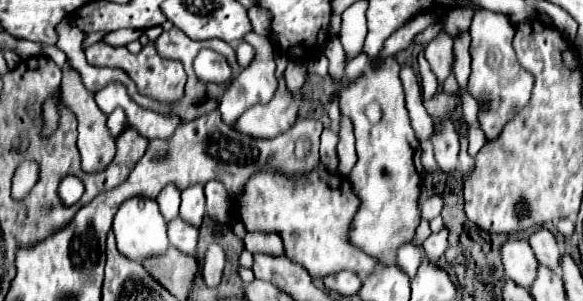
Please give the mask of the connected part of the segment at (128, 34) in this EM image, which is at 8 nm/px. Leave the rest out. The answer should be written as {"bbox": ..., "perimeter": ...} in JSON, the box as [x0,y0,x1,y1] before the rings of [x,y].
{"bbox":[104,29,142,45],"perimeter":[[[118,29],[118,31],[108,33],[108,35],[104,37],[104,41],[110,43],[110,45],[128,45],[130,41],[140,39],[140,35],[142,35],[140,29]]]}

